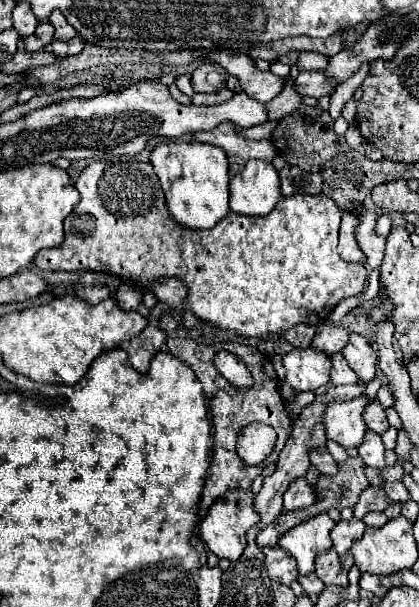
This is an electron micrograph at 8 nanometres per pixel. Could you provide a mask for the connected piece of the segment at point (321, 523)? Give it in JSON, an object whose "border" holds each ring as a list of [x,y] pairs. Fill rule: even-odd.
{"border":[[[319,513],[279,537],[279,547],[295,557],[299,575],[315,571],[315,557],[331,547],[329,531],[333,529],[333,525],[335,523],[327,513]]]}

